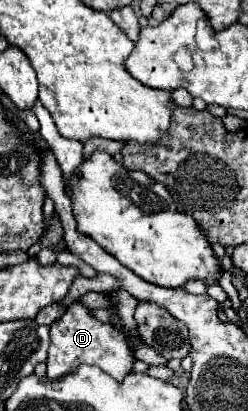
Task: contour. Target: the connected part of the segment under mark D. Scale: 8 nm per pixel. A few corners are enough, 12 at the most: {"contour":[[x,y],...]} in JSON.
{"contour":[[80,302],[50,326],[46,376],[94,364],[114,380],[136,358],[126,334]]}

